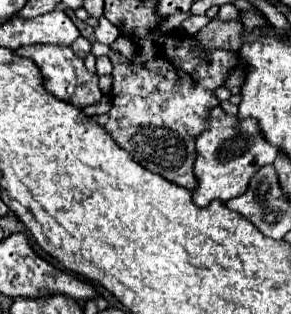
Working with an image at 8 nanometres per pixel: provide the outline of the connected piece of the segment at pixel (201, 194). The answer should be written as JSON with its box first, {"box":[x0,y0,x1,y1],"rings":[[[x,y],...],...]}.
{"box":[193,107,275,205],"rings":[[[215,107],[211,111],[211,129],[201,133],[197,139],[197,159],[193,165],[197,187],[193,191],[193,203],[209,205],[213,199],[225,203],[233,197],[243,195],[251,177],[275,159],[275,147],[267,145],[263,137],[259,137],[259,127],[255,121],[243,121],[243,125],[235,125],[235,117],[225,115],[221,107]]]}

